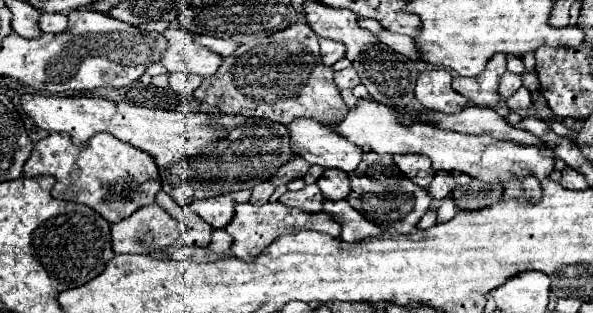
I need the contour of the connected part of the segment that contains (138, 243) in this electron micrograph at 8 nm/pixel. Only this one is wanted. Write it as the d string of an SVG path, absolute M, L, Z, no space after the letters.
M151 204L145 208L139 208L133 216L111 224L111 238L113 238L113 252L115 254L151 254L157 248L167 248L175 244L181 236L179 222L169 216L159 204Z

